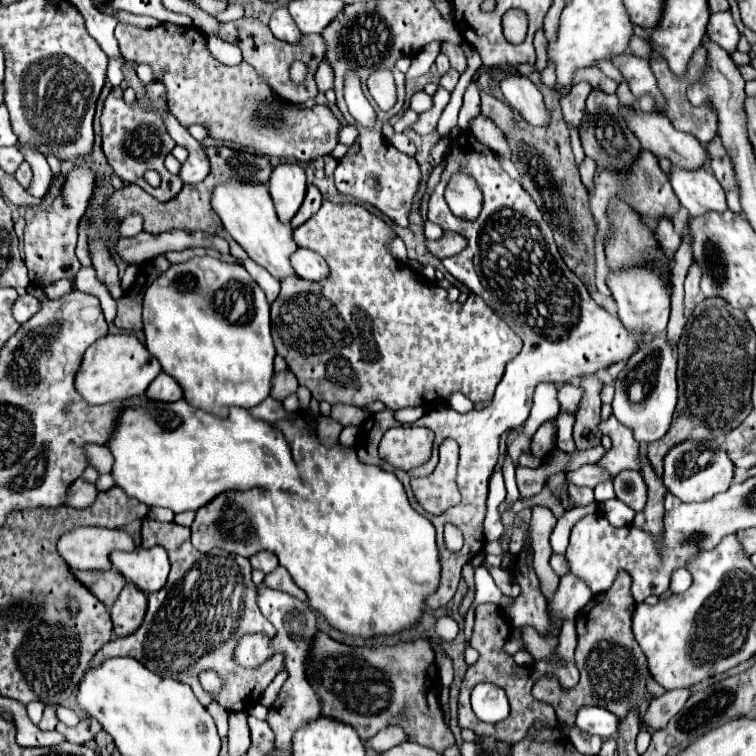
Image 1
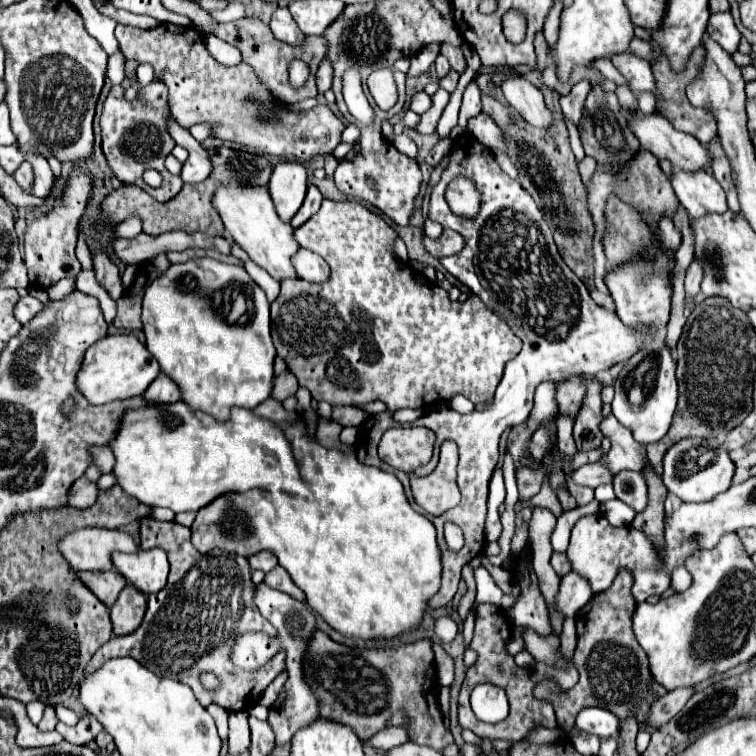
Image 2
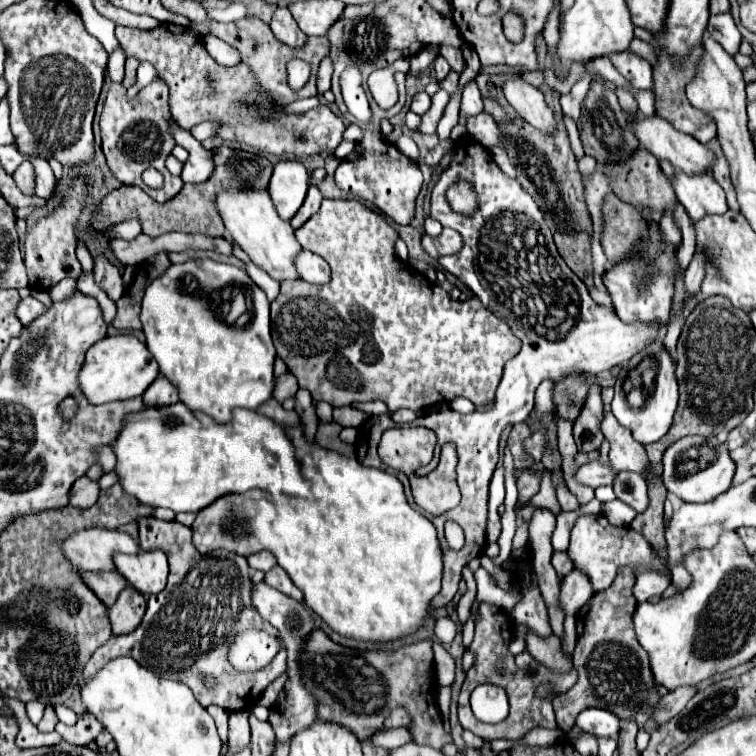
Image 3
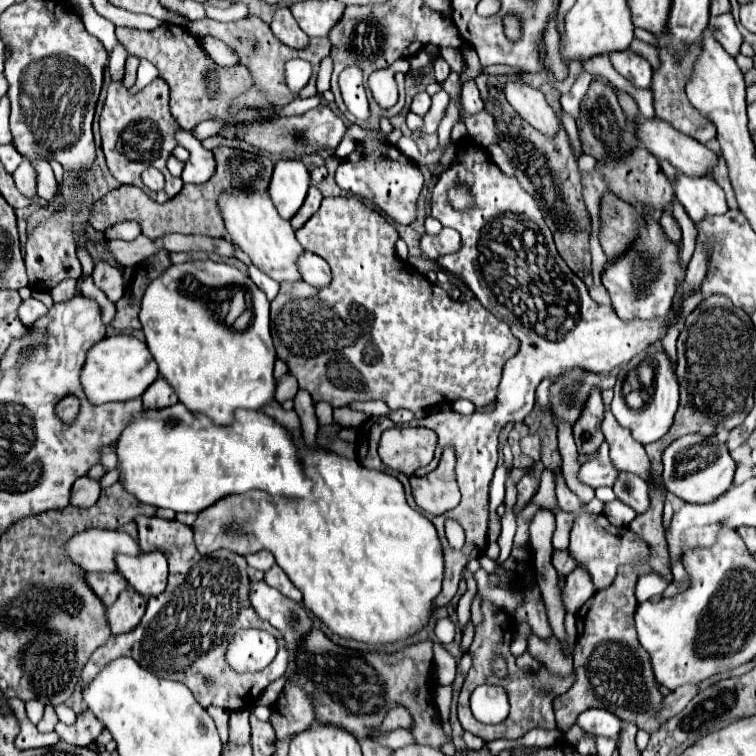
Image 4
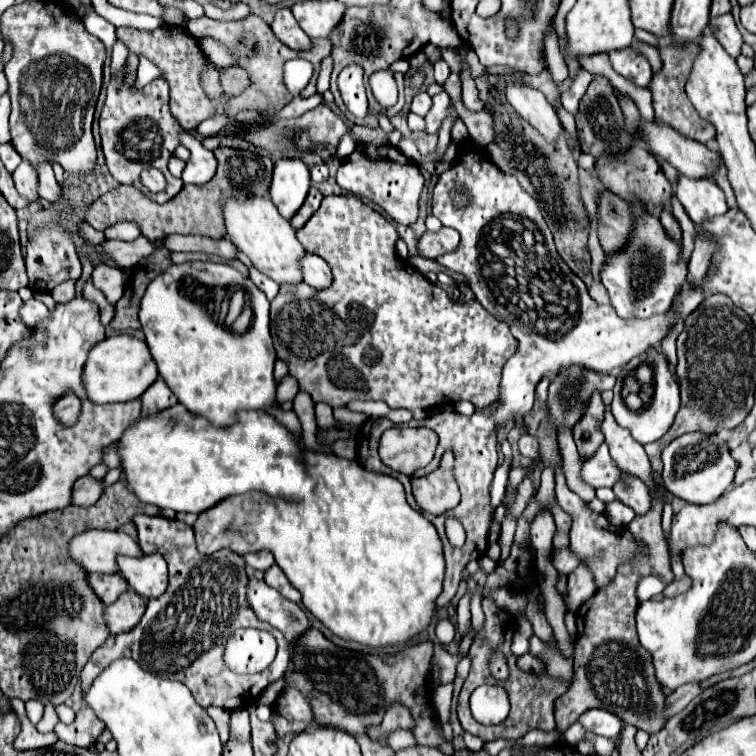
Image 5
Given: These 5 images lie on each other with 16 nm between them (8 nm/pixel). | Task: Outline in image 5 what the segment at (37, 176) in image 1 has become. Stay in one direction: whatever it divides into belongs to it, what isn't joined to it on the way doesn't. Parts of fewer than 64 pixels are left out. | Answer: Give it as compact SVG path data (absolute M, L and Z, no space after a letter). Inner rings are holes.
M40 164L36 170L38 170L38 178L40 178L40 198L44 198L48 202L58 202L62 198L62 188L54 178L52 166Z

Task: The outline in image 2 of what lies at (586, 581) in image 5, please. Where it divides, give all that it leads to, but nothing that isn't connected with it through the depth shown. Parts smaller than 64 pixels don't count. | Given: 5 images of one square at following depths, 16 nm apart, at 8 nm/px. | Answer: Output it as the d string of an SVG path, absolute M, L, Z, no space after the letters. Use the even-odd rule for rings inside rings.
M570 572L560 580L556 608L564 616L574 616L592 598L592 594L594 592L592 588L588 588L588 582L582 576L576 576L576 572Z

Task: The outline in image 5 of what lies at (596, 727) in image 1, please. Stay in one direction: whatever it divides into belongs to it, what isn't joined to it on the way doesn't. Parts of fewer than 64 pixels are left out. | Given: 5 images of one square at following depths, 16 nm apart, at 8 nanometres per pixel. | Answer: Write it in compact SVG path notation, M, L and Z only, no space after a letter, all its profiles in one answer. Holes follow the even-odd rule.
M600 708L584 712L584 716L580 716L580 724L586 730L590 730L598 736L606 736L606 738L618 738L618 734L622 732L622 726L624 726L624 722L618 716L614 716L612 712L604 712Z

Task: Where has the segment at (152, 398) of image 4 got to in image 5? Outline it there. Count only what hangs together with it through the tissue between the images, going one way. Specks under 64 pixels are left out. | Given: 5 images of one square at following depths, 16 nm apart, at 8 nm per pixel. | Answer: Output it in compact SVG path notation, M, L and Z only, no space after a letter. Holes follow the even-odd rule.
M158 378L142 396L140 396L140 402L142 402L142 416L150 416L150 414L156 414L156 412L162 412L170 406L176 404L176 396L172 394L172 390Z

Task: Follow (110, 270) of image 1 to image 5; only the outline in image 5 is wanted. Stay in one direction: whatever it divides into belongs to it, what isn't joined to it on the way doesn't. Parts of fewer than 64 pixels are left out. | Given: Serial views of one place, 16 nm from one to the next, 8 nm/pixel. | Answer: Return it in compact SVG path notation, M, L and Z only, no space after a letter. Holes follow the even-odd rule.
M98 264L92 274L92 284L106 296L106 300L110 304L116 304L124 292L126 278L120 268L108 266L108 264Z

